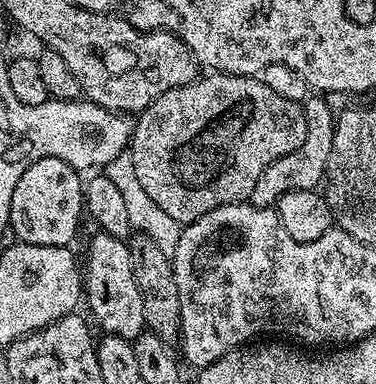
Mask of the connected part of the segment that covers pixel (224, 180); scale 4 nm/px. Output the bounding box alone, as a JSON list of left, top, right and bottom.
[129,71,305,226]

